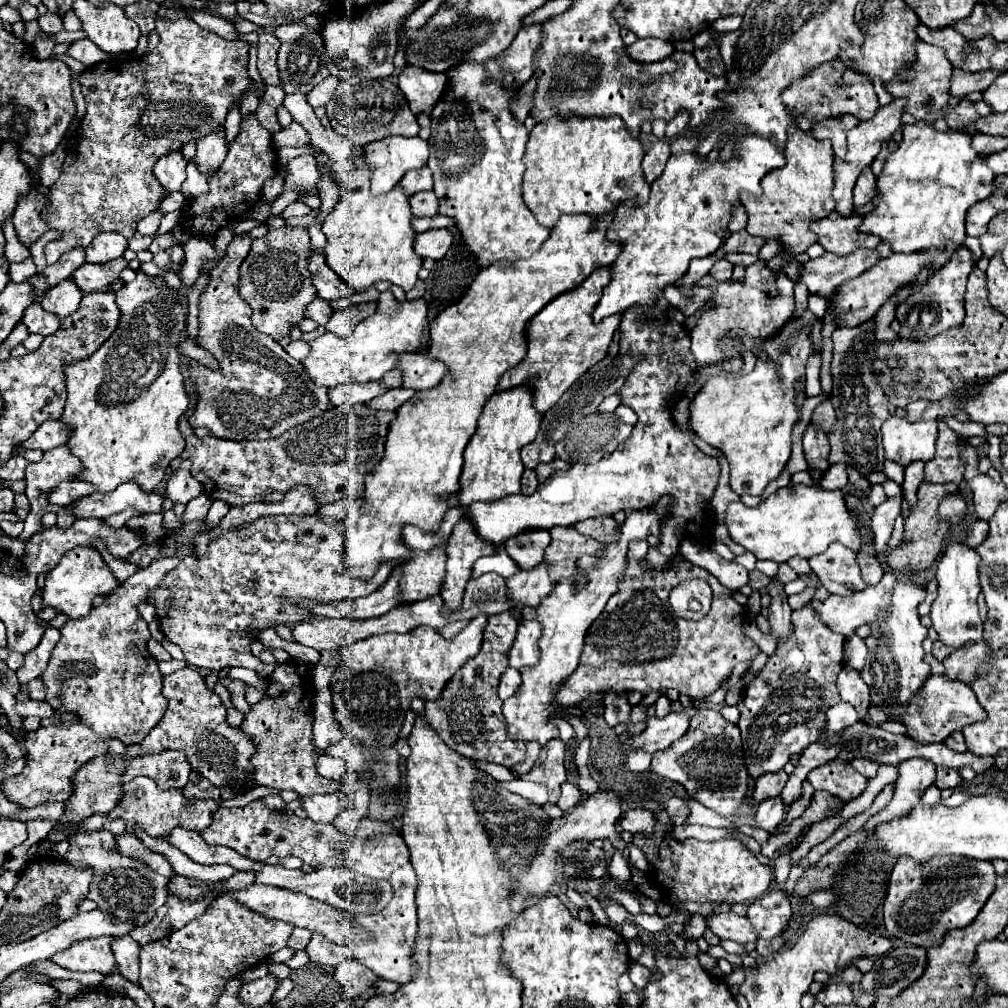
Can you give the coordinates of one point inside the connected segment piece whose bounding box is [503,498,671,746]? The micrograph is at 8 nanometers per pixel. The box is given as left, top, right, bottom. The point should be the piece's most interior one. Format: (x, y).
(565, 615)

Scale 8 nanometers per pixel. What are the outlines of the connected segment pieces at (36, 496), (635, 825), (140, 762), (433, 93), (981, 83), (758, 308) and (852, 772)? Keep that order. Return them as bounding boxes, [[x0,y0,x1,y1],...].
[[19,446,83,540],[619,808,655,836],[121,750,189,788],[399,66,447,114],[949,68,999,98],[691,270,795,366],[807,758,867,802]]

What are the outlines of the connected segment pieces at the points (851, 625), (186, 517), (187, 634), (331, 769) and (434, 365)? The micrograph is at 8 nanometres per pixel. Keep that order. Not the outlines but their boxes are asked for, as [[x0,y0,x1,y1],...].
[[807,571,895,638],[181,494,211,522],[147,516,399,678],[317,754,345,780],[397,352,447,390]]

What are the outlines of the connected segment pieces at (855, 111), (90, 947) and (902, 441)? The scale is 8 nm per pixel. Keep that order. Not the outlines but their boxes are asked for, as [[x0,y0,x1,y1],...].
[[781,58,879,130],[49,936,115,974],[881,414,937,466]]

